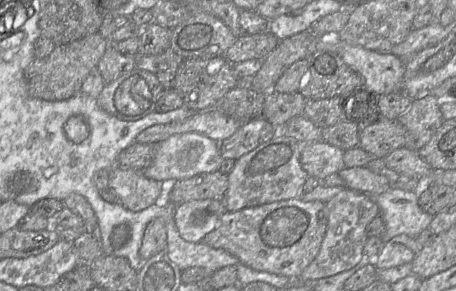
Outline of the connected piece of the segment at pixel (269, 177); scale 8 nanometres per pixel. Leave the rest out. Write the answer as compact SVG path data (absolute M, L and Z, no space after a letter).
M278 131L272 139L235 160L235 165L228 174L228 188L224 198L226 210L238 211L275 201L299 198L301 188L308 177L301 166L301 151L301 142Z

